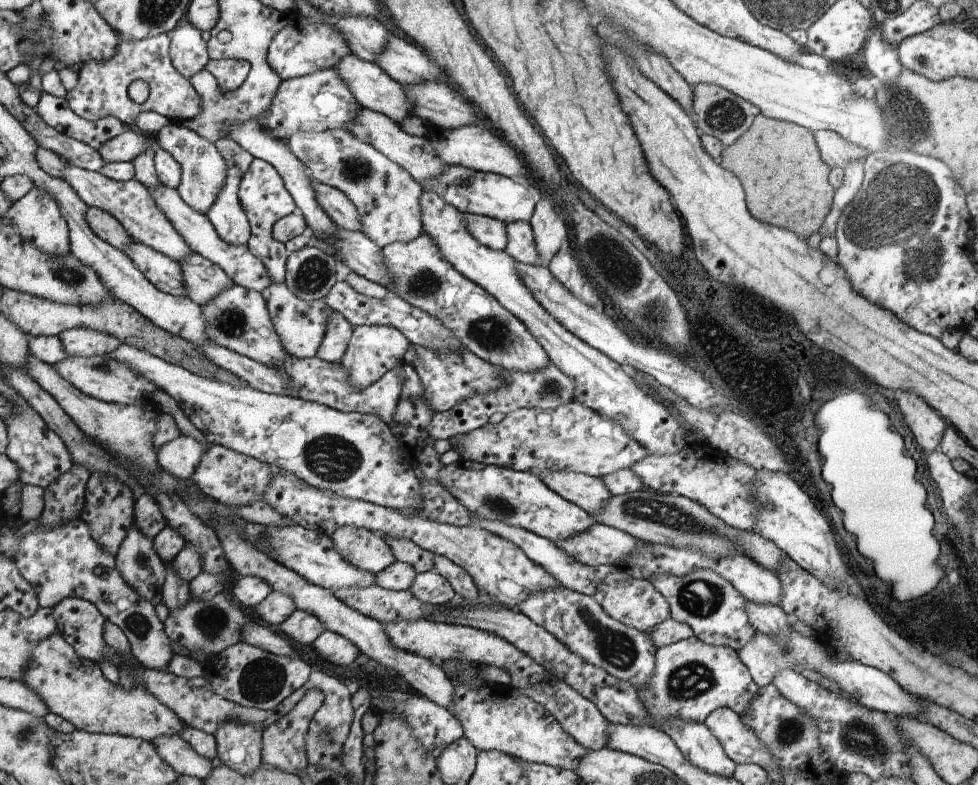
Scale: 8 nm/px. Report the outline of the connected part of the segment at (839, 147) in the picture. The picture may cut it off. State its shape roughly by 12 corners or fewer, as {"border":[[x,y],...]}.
{"border":[[830,129],[815,131],[822,160],[844,170],[866,160],[865,148]]}

